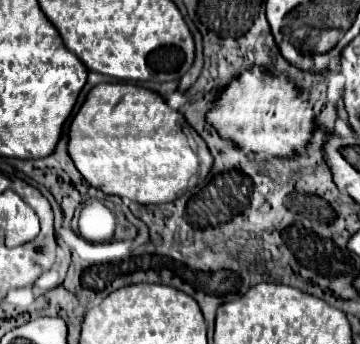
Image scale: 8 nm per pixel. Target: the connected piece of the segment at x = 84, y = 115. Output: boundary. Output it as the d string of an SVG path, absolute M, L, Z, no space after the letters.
M98 84L86 96L86 102L70 124L68 152L80 170L80 174L104 194L126 196L140 204L164 204L174 202L186 188L192 176L198 176L202 158L200 152L210 154L202 136L172 110L166 100L148 88L136 84Z

